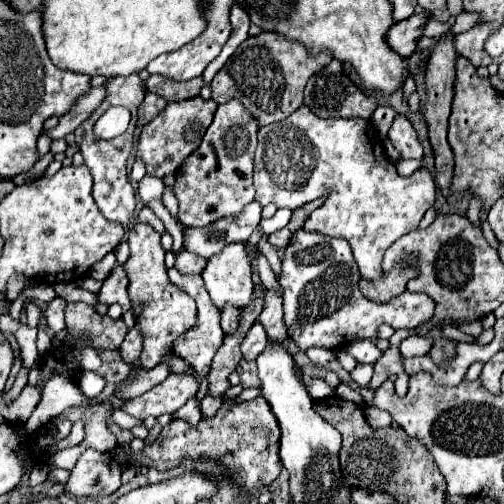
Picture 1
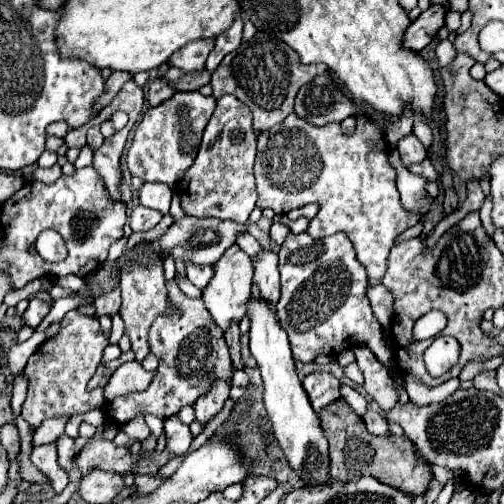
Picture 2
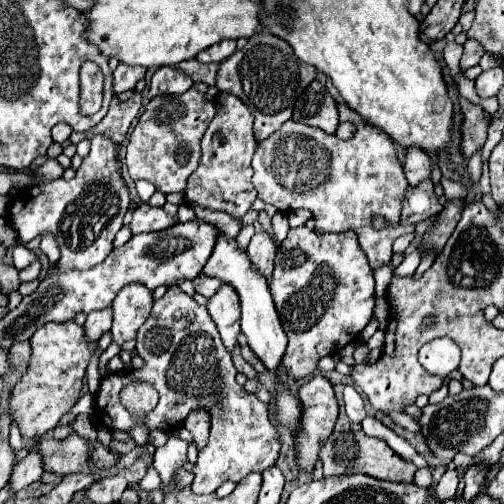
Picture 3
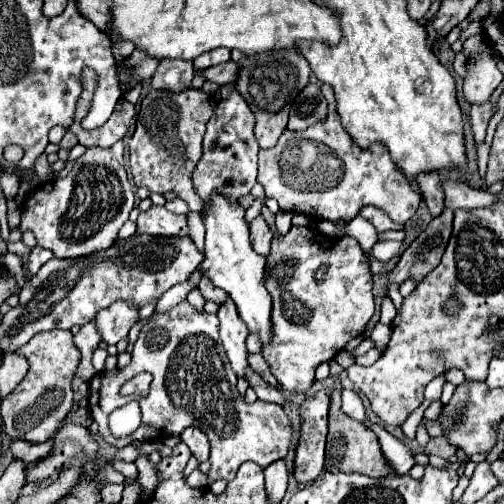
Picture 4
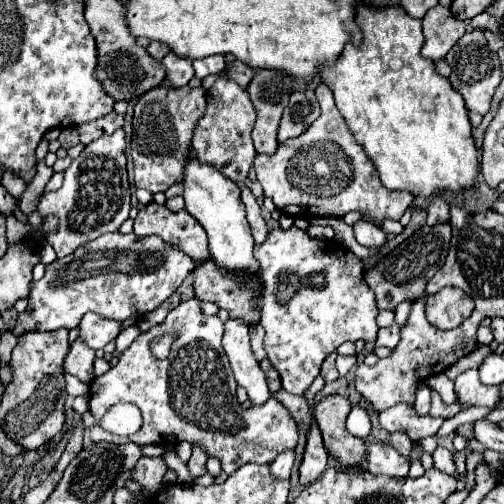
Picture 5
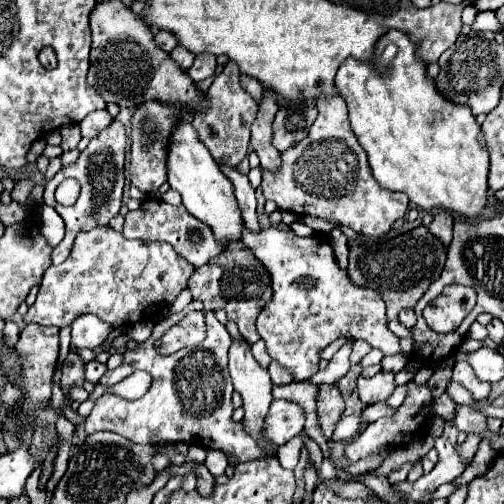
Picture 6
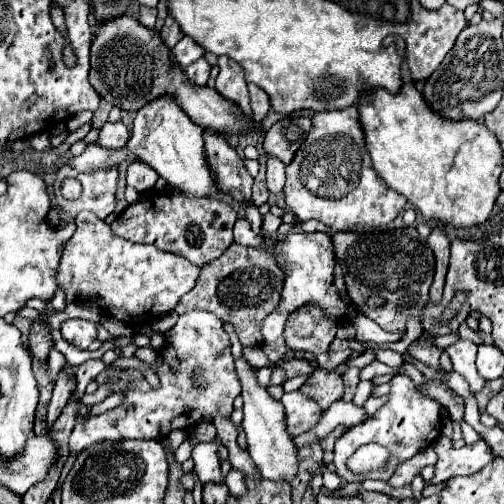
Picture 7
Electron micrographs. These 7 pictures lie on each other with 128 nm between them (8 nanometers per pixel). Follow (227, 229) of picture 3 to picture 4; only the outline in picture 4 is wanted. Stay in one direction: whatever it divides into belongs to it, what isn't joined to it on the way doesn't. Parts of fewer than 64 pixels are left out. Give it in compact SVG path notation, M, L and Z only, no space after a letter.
M188 88L184 92L150 90L140 100L136 130L130 140L130 168L136 186L146 186L150 192L176 192L186 200L192 212L200 212L204 202L194 192L192 172L202 156L202 136L206 122L212 116L212 106L202 90Z

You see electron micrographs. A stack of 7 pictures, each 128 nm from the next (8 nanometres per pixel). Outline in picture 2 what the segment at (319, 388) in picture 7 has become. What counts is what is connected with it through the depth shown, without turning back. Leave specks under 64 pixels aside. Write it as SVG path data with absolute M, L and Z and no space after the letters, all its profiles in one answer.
M340 398L326 408L320 416L324 434L328 436L328 450L330 450L330 476L340 482L350 482L360 476L372 476L384 484L390 484L402 492L418 496L428 490L432 480L432 470L426 462L416 460L412 442L408 438L398 436L374 436L366 430L360 416L352 412L352 408Z

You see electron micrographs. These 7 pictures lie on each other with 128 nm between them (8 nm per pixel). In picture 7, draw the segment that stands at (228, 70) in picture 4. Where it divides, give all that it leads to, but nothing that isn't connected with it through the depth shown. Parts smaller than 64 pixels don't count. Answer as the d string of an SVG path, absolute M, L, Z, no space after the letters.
M248 84L250 88L250 104L252 104L252 112L254 112L254 120L256 122L262 122L264 116L268 114L270 110L270 102L268 102L268 94L258 88L256 84Z

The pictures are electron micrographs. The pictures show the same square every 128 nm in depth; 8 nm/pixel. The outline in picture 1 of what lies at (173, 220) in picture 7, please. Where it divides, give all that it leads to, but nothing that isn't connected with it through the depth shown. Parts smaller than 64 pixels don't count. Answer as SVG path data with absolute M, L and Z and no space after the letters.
M144 206L140 212L138 212L138 216L136 216L136 220L140 220L140 222L144 222L144 224L150 224L156 232L164 232L164 224L162 224L162 220L148 208L148 206Z

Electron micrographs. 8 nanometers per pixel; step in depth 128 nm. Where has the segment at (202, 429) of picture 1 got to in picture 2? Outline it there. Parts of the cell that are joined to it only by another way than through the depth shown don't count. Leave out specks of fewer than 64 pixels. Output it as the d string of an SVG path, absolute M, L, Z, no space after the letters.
M100 436L86 440L76 454L76 466L80 468L82 476L92 468L126 474L128 470L132 470L136 460L138 458L132 458L128 448L118 448L114 442L108 442Z

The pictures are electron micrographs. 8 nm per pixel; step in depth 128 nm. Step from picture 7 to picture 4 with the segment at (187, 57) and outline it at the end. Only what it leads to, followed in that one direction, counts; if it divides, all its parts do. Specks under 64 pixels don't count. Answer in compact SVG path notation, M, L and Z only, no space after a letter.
M160 60L154 76L152 76L152 86L154 88L164 88L172 92L180 92L190 88L190 82L194 78L192 62L182 62L182 60Z

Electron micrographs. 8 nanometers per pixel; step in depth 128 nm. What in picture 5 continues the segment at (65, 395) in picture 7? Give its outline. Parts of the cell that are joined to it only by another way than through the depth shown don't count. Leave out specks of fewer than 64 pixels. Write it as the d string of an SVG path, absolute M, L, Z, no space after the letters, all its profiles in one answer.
M80 338L70 346L70 352L64 360L64 370L82 382L90 382L94 378L94 350L88 348Z

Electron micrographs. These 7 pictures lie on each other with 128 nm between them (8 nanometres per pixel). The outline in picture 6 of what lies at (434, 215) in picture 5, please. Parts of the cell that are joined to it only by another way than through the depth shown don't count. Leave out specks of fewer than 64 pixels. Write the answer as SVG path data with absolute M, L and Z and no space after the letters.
M438 212L436 216L434 216L434 220L432 220L432 224L430 224L430 232L432 232L432 236L436 236L442 244L444 244L444 248L448 248L448 244L450 244L450 240L452 240L452 216L448 214L448 212Z

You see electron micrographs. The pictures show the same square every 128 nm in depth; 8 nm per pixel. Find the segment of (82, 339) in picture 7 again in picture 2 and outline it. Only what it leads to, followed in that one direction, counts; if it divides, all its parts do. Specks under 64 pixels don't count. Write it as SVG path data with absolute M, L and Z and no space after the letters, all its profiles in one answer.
M152 258L148 268L136 266L128 272L122 272L120 276L120 290L122 290L122 306L120 306L120 316L124 320L124 334L130 338L132 344L132 352L134 358L138 362L142 362L148 356L148 342L146 342L146 334L150 330L152 320L160 314L160 312L172 312L170 304L166 302L166 282L164 282L164 268L160 264L160 260Z

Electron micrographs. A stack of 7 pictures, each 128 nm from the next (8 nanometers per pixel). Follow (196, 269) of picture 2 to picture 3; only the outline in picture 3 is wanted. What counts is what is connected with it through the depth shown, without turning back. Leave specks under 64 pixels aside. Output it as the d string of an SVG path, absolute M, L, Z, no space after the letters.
M198 276L194 280L194 288L196 288L198 294L210 298L210 296L214 296L218 292L218 280L216 278L208 278L208 276Z

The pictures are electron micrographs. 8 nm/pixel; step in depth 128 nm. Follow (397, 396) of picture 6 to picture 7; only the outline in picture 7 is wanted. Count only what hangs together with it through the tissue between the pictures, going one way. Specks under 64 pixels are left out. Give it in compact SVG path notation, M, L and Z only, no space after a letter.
M387 395L378 398L369 398L364 404L364 412L368 414L368 418L370 418L370 416L372 416L378 409L386 404L387 400Z

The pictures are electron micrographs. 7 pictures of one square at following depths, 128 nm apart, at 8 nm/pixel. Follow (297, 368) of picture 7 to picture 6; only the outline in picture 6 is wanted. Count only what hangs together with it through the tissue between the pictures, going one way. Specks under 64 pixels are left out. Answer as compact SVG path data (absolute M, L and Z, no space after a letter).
M276 362L270 364L268 372L270 372L270 378L272 378L274 384L288 384L288 382L292 382L292 374L288 374L288 370L280 368L280 364L276 364Z

